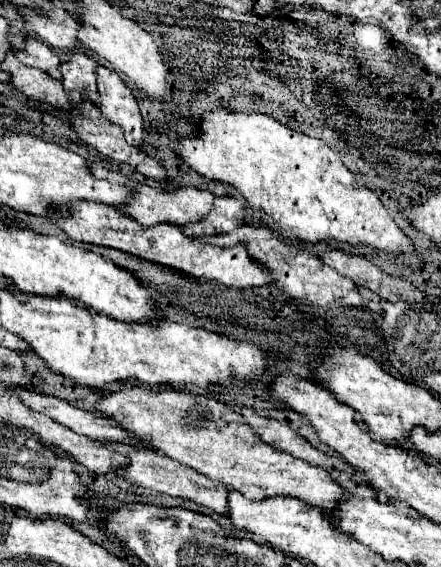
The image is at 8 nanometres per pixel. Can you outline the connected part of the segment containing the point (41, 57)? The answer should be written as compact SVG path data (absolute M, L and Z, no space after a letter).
M29 40L27 46L25 46L25 50L21 50L19 54L23 56L23 58L19 58L21 64L31 66L31 68L39 68L39 70L47 72L55 80L63 80L63 74L59 70L61 60L59 60L57 52L51 50L45 42L41 42L41 40Z

